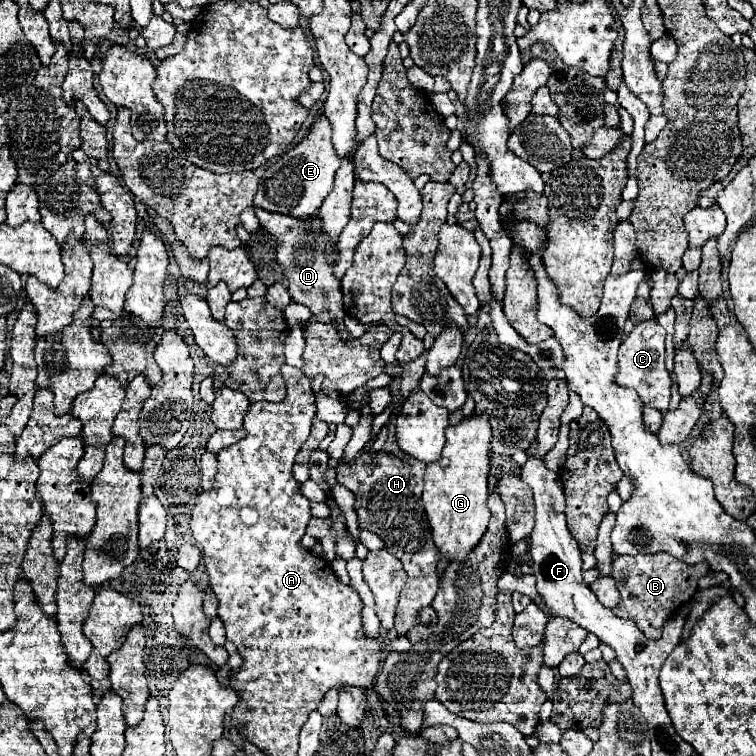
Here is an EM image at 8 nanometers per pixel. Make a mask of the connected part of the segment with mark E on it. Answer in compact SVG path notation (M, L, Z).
M321 113L303 141L263 173L263 177L259 179L259 191L255 195L255 207L297 219L315 217L323 199L329 195L335 171L339 169L339 157L335 153L335 147L331 145L331 131L333 129L329 119Z

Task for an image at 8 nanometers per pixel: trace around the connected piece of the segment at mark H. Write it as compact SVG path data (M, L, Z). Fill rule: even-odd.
M367 447L359 453L353 465L347 465L343 459L339 459L339 467L337 467L337 481L345 485L349 491L353 491L357 497L355 511L359 517L359 527L377 533L385 541L387 551L403 561L403 567L409 575L407 585L401 591L401 599L395 609L397 611L395 629L399 637L405 637L419 623L419 611L431 605L439 589L439 577L435 565L441 555L433 545L431 531L421 505L423 473L425 473L425 463L417 459L401 461L391 453L379 453L375 457Z

